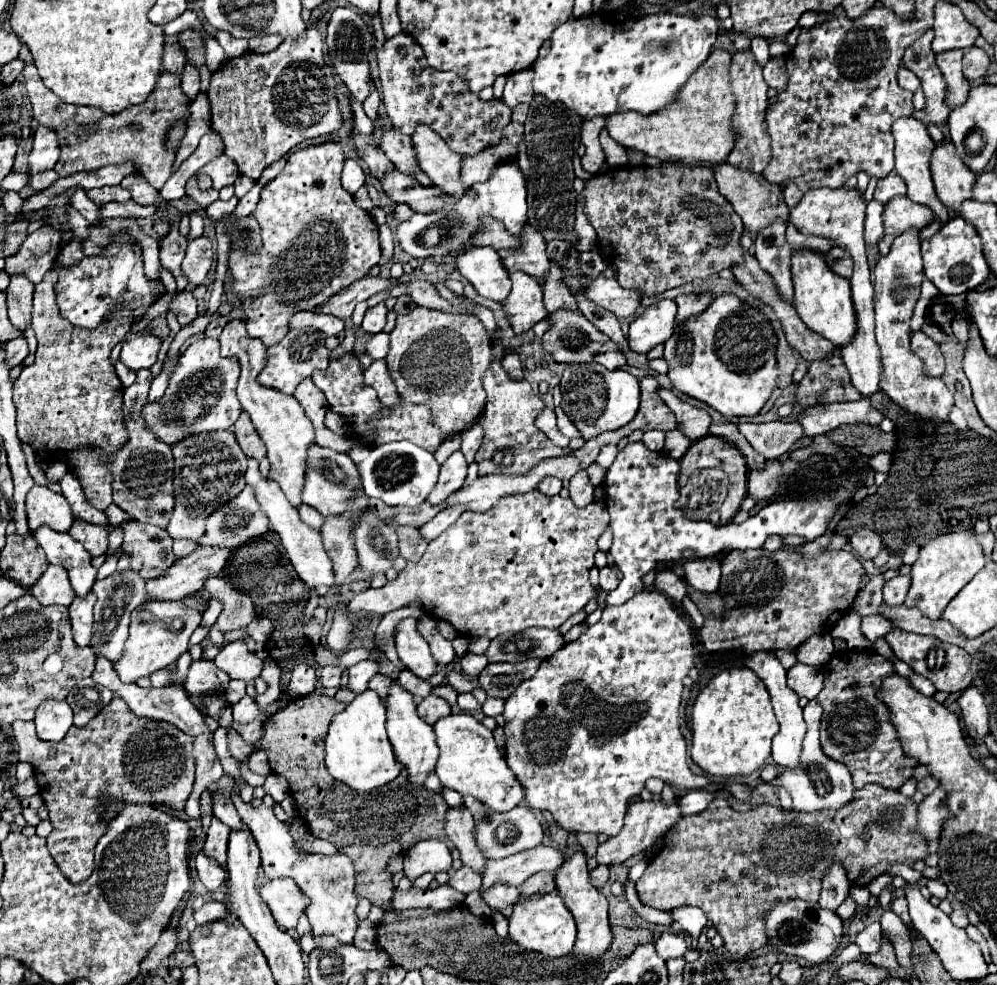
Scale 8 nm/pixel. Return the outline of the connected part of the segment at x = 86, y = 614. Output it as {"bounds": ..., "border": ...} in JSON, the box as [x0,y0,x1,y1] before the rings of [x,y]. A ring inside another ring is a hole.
{"bounds":[69,591,97,645],"border":[[[91,591],[85,599],[75,597],[73,603],[69,605],[69,621],[73,627],[73,639],[77,645],[89,645],[95,601],[97,601],[97,597]]]}

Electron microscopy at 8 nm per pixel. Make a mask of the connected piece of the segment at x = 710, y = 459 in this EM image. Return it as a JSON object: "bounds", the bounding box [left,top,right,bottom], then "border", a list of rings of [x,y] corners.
{"bounds":[679,435,747,525],"border":[[[707,435],[707,437],[695,441],[689,447],[689,451],[685,453],[685,457],[681,459],[681,475],[679,475],[679,479],[687,479],[695,469],[703,469],[703,467],[719,467],[729,477],[729,495],[727,495],[725,503],[715,513],[711,513],[711,517],[709,517],[709,521],[713,525],[725,525],[739,511],[741,501],[747,495],[747,465],[745,465],[745,459],[743,459],[743,455],[729,441],[725,441],[721,437],[715,437],[715,435]]]}

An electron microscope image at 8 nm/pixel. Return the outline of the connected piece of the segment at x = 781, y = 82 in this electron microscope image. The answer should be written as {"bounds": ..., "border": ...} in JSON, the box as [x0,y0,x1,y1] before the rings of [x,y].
{"bounds":[765,59,787,91],"border":[[[769,59],[765,65],[765,81],[769,87],[783,91],[787,85],[787,73],[785,73],[785,63],[783,59]]]}

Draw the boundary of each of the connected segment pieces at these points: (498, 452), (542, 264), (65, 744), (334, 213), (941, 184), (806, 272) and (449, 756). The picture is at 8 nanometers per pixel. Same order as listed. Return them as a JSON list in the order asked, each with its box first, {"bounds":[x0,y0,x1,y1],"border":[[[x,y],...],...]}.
[{"bounds":[475,339,567,475],"border":[[[493,339],[493,363],[491,369],[483,377],[483,387],[487,389],[487,409],[483,411],[483,417],[479,419],[479,425],[485,431],[483,445],[479,447],[475,461],[479,463],[479,475],[489,473],[503,473],[503,475],[523,475],[531,467],[535,467],[541,459],[547,457],[561,457],[567,451],[559,449],[551,443],[551,439],[545,437],[545,433],[539,433],[535,427],[535,417],[545,409],[545,403],[539,395],[533,393],[531,385],[523,381],[513,381],[501,367],[503,347],[499,339]]]},{"bounds":[499,223,549,283],"border":[[[529,223],[523,225],[521,233],[517,235],[519,245],[515,249],[499,249],[499,257],[509,273],[525,271],[535,275],[539,283],[543,283],[545,273],[549,269],[549,257],[545,253],[545,239],[539,231],[535,231]]]},{"bounds":[13,697,195,883],"border":[[[113,697],[113,701],[85,727],[71,727],[65,739],[59,743],[41,741],[35,735],[33,721],[15,721],[13,735],[19,743],[21,761],[31,763],[35,769],[39,793],[49,809],[53,831],[47,837],[47,849],[59,871],[71,883],[83,883],[93,871],[93,849],[105,829],[105,823],[101,821],[103,803],[107,803],[109,799],[123,799],[129,803],[165,803],[169,807],[183,809],[195,779],[195,761],[191,755],[193,737],[185,735],[181,729],[175,729],[175,725],[137,719],[129,711],[127,703],[119,701],[119,697]]]},{"bounds":[229,143,381,347],"border":[[[321,143],[321,145],[311,145],[311,147],[303,147],[303,149],[293,151],[293,153],[287,157],[285,169],[283,169],[271,183],[267,183],[267,185],[263,187],[261,199],[259,199],[259,203],[257,203],[257,209],[253,211],[253,215],[255,215],[255,219],[259,221],[259,227],[261,227],[263,249],[261,249],[259,253],[255,253],[255,255],[245,255],[245,253],[239,253],[237,249],[233,249],[231,255],[229,255],[229,269],[231,269],[231,275],[233,275],[233,279],[235,279],[233,291],[237,293],[237,297],[239,297],[241,303],[243,303],[247,331],[249,331],[251,337],[261,339],[267,347],[275,345],[275,343],[289,331],[287,323],[289,323],[289,317],[291,317],[293,313],[297,313],[297,311],[309,311],[309,309],[313,309],[315,305],[321,305],[327,297],[331,297],[331,293],[335,293],[335,291],[339,291],[339,289],[351,285],[351,283],[357,281],[357,279],[363,279],[363,277],[367,275],[367,271],[379,263],[381,249],[379,249],[377,223],[373,221],[373,217],[371,217],[365,209],[357,207],[355,201],[353,201],[353,195],[341,187],[339,177],[341,177],[341,165],[343,165],[343,161],[345,161],[345,155],[343,155],[343,149],[341,149],[339,143]]]},{"bounds":[931,139,975,209],"border":[[[949,139],[935,145],[931,153],[931,175],[935,191],[943,205],[955,209],[959,201],[971,199],[971,185],[975,183],[975,173],[971,173],[959,157],[955,157],[955,147]]]},{"bounds":[791,251,857,347],"border":[[[795,251],[791,257],[791,271],[793,271],[793,285],[795,285],[795,297],[793,305],[803,319],[803,323],[829,339],[835,347],[845,347],[853,341],[857,333],[857,315],[851,301],[851,287],[849,279],[835,277],[823,261],[823,255],[817,255],[813,251]]]},{"bounds":[433,713,523,813],"border":[[[451,713],[447,717],[441,717],[433,725],[433,731],[441,749],[435,773],[441,779],[443,787],[459,791],[461,795],[475,797],[491,813],[505,813],[523,801],[523,789],[521,785],[517,785],[505,757],[499,753],[493,733],[473,715]]]}]

